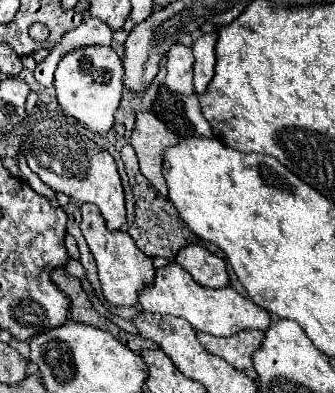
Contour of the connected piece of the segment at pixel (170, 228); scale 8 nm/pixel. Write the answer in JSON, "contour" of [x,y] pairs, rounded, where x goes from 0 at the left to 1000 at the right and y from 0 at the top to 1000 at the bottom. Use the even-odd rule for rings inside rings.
{"contour":[[[376,369],[364,384],[364,410],[376,420],[376,440],[388,450],[388,471],[394,471],[394,491],[406,501],[406,562],[388,578],[388,603],[406,613],[412,634],[424,644],[436,644],[442,654],[490,654],[490,659],[513,659],[525,654],[525,644],[567,623],[567,618],[591,618],[585,598],[555,578],[555,567],[543,567],[525,527],[513,527],[513,517],[501,506],[490,506],[460,476],[454,466],[418,440],[412,430],[412,399],[394,379],[394,369]]]}

